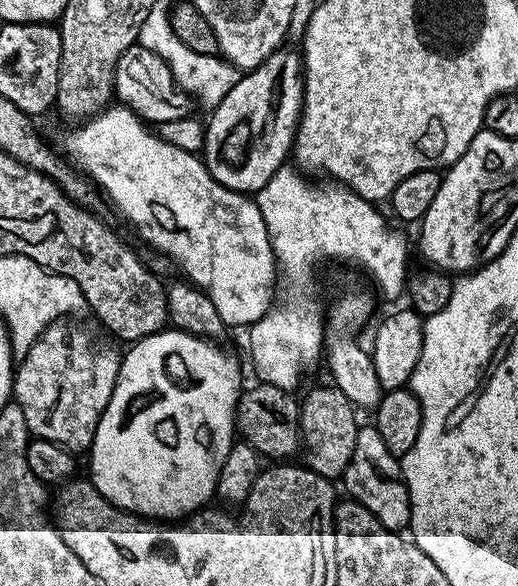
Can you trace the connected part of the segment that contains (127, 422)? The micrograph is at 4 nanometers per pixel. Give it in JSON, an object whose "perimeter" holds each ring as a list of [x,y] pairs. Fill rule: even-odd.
{"perimeter":[[[162,330],[142,340],[134,340],[128,345],[129,353],[121,356],[121,369],[117,375],[115,390],[111,394],[111,402],[107,402],[107,410],[103,410],[99,418],[99,426],[87,452],[90,472],[88,475],[91,477],[91,483],[99,490],[99,494],[103,494],[103,498],[107,498],[117,508],[123,508],[126,512],[133,512],[136,516],[152,518],[158,522],[177,522],[182,518],[188,518],[194,512],[204,509],[214,499],[219,470],[223,470],[223,462],[235,443],[237,400],[243,391],[241,368],[237,365],[236,358],[228,356],[225,352],[189,352],[189,343],[191,337],[187,332]]]}

